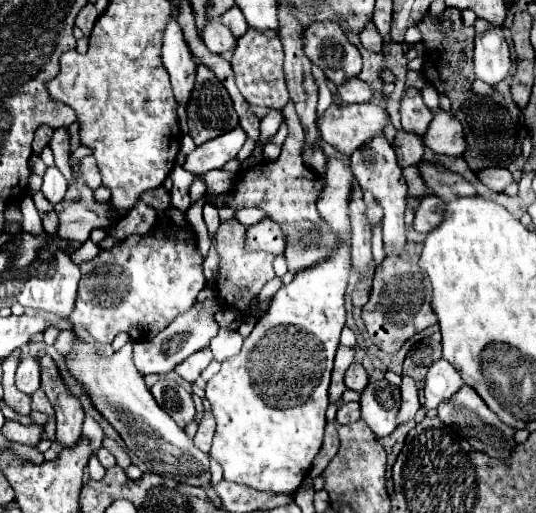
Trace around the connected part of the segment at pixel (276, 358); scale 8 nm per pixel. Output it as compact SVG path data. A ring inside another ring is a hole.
M328 159L328 167L326 167L326 187L320 193L318 199L318 211L322 215L322 219L328 223L328 227L340 237L340 245L338 249L332 253L332 257L324 263L318 263L316 267L310 267L302 273L298 273L290 285L280 287L280 291L274 295L272 305L268 309L268 313L256 323L254 331L244 339L242 351L236 357L230 357L226 361L222 361L222 369L208 381L206 385L206 397L212 405L212 413L216 417L216 435L214 435L214 443L210 449L210 455L222 465L224 469L224 479L232 481L232 483L240 483L240 485L248 485L260 491L274 491L274 493L296 493L304 481L304 477L310 471L310 465L316 457L316 453L322 447L322 439L324 439L324 427L326 427L326 407L328 407L328 385L330 385L330 371L332 371L332 363L334 363L334 355L338 349L338 341L340 341L340 331L346 323L346 309L344 309L344 295L346 295L346 287L348 287L348 277L350 277L350 219L348 219L348 203L350 203L350 193L352 193L352 171L350 167L340 161L340 159Z

